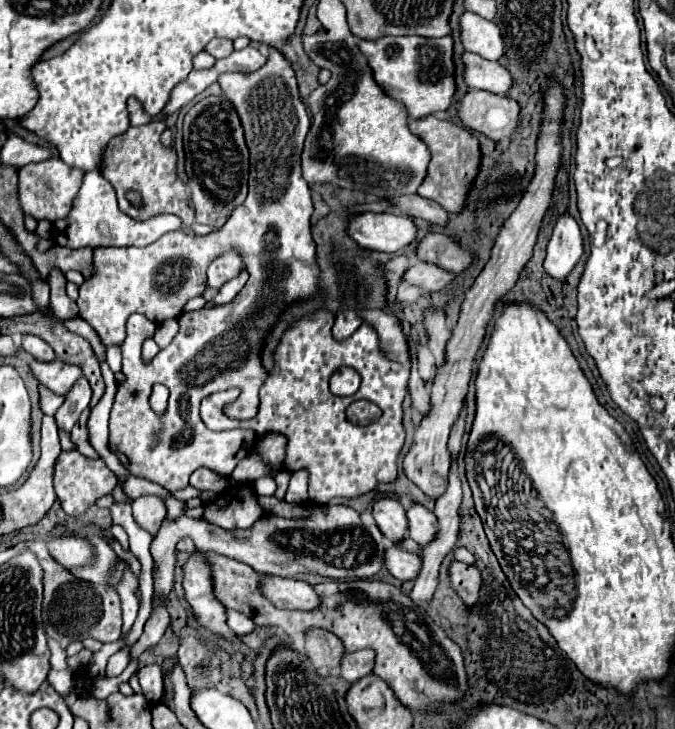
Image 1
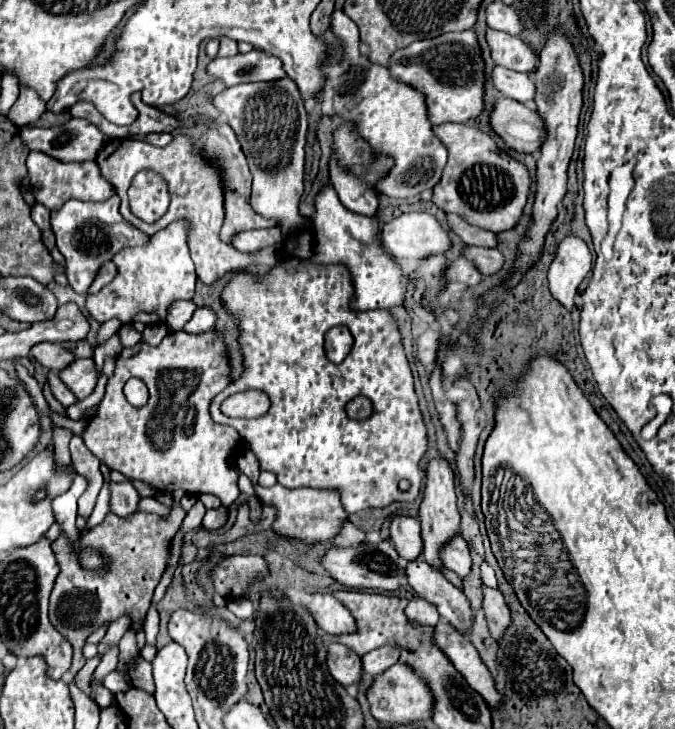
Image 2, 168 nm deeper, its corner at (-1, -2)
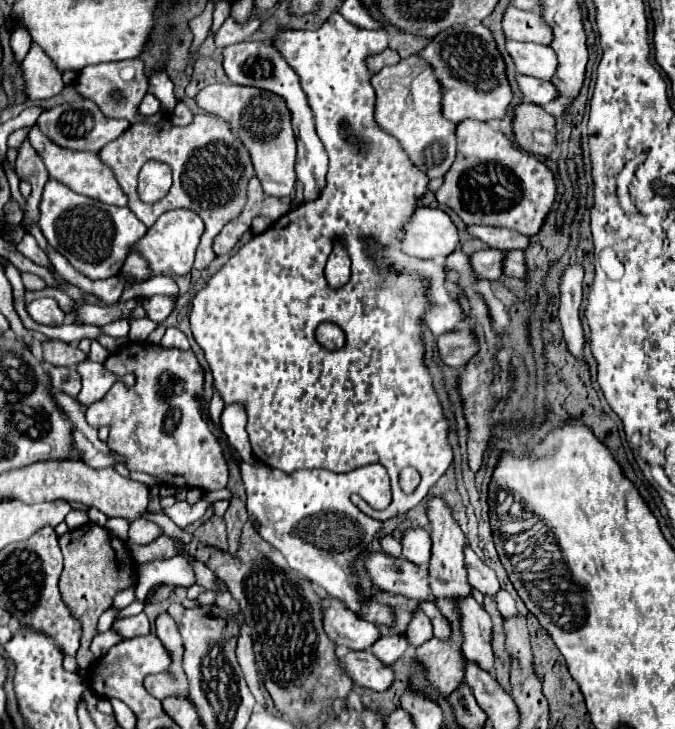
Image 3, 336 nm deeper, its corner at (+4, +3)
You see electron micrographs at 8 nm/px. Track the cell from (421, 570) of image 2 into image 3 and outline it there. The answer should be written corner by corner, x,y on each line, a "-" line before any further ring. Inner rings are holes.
473,597
457,599
457,613
463,633
463,655
477,661
485,671
493,669
493,651
491,651
491,619
487,611

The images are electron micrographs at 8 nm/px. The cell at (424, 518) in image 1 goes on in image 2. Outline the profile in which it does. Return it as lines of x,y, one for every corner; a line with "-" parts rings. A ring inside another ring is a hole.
456,536
452,542
448,542
442,548
442,560
444,560
446,568
454,570
460,578
466,578
472,572
470,550
468,550
468,544
464,542
462,536

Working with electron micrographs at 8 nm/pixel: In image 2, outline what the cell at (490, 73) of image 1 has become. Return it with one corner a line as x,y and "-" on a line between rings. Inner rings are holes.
496,66
496,70
494,70
494,82
496,82
496,88
504,96
508,96
512,100
518,100
518,102
530,102
530,100
534,100
536,86
534,86
534,82
532,82
532,78
528,74

